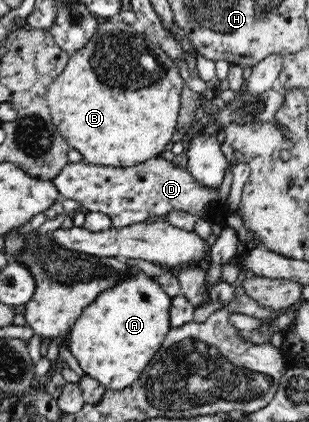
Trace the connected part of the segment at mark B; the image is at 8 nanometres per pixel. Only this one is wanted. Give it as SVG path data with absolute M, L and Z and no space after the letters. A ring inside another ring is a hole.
M118 18L100 21L89 42L70 56L63 73L48 87L45 96L54 127L65 136L68 146L73 146L89 164L127 167L159 157L177 138L175 127L184 82L173 61L155 40L136 32L125 21Z

